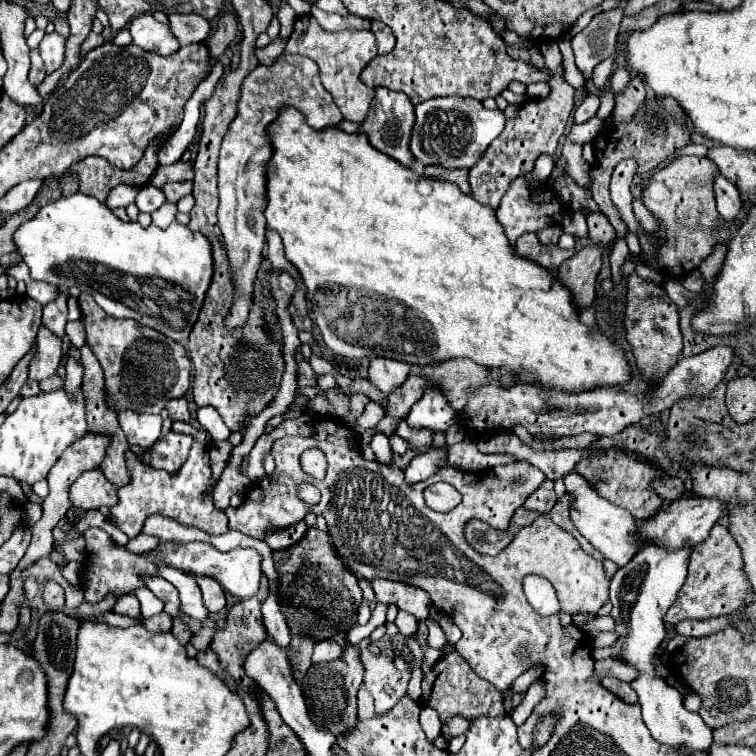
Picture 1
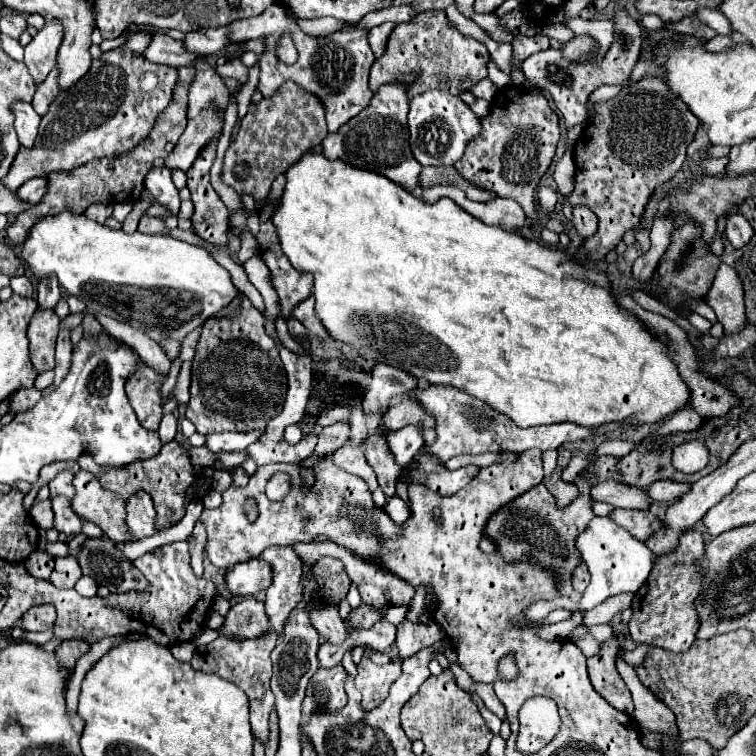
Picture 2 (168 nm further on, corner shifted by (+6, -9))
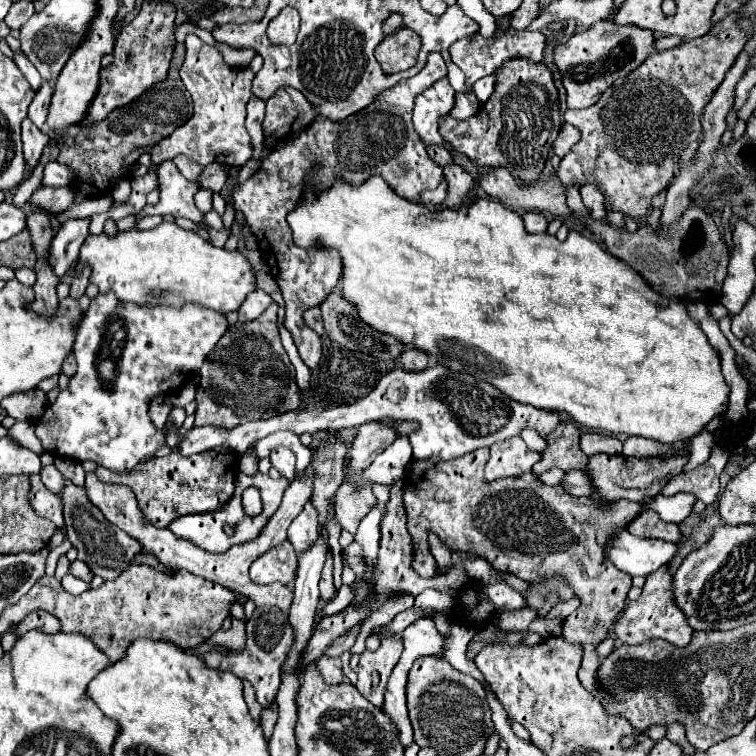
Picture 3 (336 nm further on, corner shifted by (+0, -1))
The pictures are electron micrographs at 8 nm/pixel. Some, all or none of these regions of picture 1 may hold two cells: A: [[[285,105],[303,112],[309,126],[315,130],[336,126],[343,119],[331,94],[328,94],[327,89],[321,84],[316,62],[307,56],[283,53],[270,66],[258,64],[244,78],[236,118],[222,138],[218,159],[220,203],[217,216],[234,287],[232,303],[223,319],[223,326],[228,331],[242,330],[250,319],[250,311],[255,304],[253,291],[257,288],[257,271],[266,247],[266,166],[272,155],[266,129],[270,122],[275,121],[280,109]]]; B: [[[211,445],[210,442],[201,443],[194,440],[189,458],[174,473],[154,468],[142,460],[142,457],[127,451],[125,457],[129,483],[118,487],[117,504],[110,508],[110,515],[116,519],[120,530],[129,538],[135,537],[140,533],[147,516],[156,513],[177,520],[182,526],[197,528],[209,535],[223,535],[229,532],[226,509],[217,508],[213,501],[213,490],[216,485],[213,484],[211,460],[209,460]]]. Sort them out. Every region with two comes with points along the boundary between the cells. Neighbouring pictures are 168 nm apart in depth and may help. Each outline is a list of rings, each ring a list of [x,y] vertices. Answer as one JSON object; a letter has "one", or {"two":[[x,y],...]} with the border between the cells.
{"A":"one","B":"one"}

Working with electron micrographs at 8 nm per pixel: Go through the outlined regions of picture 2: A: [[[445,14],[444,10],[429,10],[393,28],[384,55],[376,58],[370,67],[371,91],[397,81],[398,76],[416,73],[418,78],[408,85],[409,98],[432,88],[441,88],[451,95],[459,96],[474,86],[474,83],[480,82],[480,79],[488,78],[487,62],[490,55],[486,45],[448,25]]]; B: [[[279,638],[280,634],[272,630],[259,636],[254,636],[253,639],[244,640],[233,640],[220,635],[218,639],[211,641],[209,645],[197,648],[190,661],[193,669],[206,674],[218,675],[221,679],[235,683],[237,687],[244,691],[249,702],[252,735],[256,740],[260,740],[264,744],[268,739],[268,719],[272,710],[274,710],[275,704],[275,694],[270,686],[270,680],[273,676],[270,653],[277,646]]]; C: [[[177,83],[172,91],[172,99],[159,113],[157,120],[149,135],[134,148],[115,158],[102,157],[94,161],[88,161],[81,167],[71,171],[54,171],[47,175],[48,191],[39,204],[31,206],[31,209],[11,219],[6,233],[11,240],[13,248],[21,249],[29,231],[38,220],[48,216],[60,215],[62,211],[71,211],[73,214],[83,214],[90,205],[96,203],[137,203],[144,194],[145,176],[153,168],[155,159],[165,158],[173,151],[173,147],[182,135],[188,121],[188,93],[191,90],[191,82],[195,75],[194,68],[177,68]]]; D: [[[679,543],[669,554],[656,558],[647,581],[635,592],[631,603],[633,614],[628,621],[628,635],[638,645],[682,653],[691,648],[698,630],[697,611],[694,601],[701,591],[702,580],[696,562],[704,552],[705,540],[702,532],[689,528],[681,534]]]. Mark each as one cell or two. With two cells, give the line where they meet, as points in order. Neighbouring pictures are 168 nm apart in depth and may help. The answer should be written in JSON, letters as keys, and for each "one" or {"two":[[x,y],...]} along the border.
{"A":"one","B":"one","C":"one","D":"one"}

